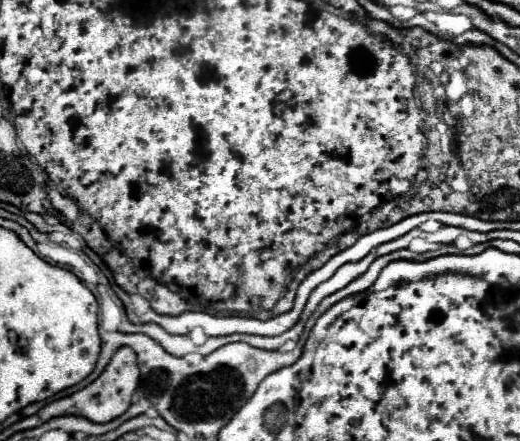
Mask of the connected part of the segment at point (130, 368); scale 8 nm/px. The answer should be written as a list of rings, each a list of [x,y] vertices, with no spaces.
[[[121,347],[121,349],[117,349],[117,353],[111,357],[109,365],[103,369],[103,373],[93,383],[89,383],[87,387],[83,387],[81,391],[77,391],[73,395],[47,403],[41,411],[37,411],[37,425],[45,423],[53,417],[61,417],[61,415],[81,415],[93,423],[107,423],[127,411],[137,385],[139,385],[137,355],[131,347]]]

